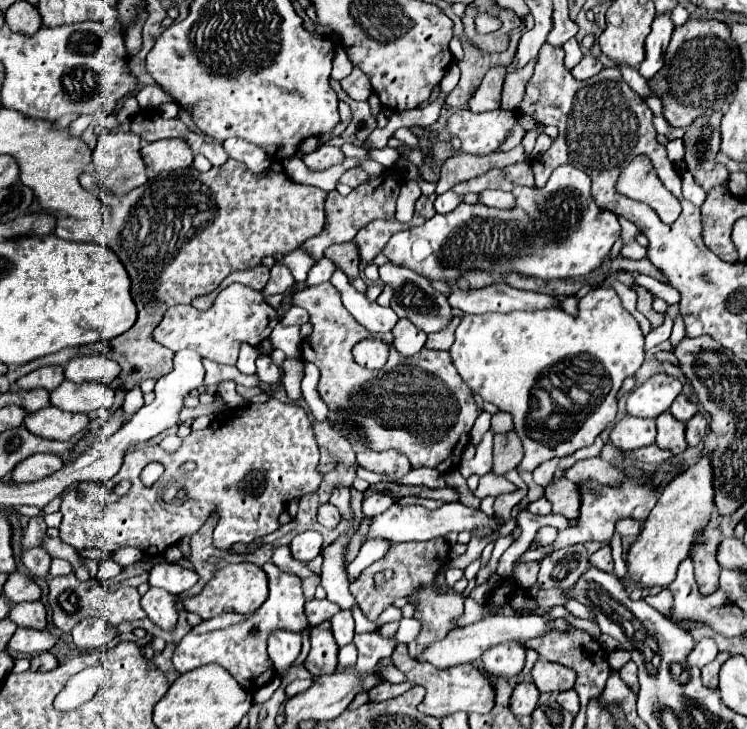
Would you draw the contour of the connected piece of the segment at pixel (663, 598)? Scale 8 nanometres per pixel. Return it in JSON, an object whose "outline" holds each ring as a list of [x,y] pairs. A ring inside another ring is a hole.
{"outline":[[[662,589],[658,595],[646,595],[644,599],[646,599],[648,605],[652,605],[652,607],[658,609],[658,611],[662,611],[664,615],[668,615],[668,611],[670,611],[670,607],[672,607],[670,591],[668,591],[668,589]]]}

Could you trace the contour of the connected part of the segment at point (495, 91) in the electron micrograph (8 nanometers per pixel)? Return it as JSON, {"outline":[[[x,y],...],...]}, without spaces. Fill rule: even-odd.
{"outline":[[[502,65],[490,69],[482,81],[482,85],[478,87],[478,91],[472,95],[472,99],[468,101],[468,107],[476,113],[480,111],[490,111],[500,107],[500,93],[502,93],[502,83],[504,83],[504,73],[502,73]]]}

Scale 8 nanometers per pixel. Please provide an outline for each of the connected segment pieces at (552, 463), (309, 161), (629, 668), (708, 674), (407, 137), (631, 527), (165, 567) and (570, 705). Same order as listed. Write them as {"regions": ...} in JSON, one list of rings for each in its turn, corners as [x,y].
{"regions":[[[[554,457],[554,459],[550,459],[550,461],[544,461],[542,465],[538,465],[538,469],[534,469],[534,481],[538,483],[538,485],[542,485],[542,487],[548,487],[550,485],[550,481],[552,481],[552,477],[554,477],[554,471],[556,471],[556,467],[558,467],[558,463],[560,463],[562,459],[558,459],[558,457]]],[[[324,143],[318,151],[314,151],[314,153],[306,153],[306,155],[302,155],[302,161],[306,163],[306,167],[310,169],[310,171],[326,171],[326,169],[330,169],[330,167],[334,167],[334,165],[340,165],[342,161],[344,161],[346,157],[344,157],[344,153],[338,149],[338,147],[332,147],[332,145],[328,145],[328,143]]],[[[628,661],[628,663],[620,669],[620,677],[622,677],[622,681],[624,681],[634,693],[638,693],[638,689],[640,689],[640,685],[638,685],[638,667],[634,665],[634,661]]],[[[724,651],[724,653],[718,653],[718,657],[702,669],[702,683],[704,683],[706,687],[710,687],[710,689],[716,689],[716,687],[718,687],[718,671],[720,671],[722,663],[724,663],[728,657],[730,657],[730,653],[726,653],[726,651]]],[[[406,127],[406,129],[398,129],[398,131],[394,133],[394,137],[400,139],[402,143],[406,143],[410,149],[420,149],[420,143],[418,143],[416,137],[412,135],[412,131],[408,131],[408,127]]],[[[622,519],[616,525],[616,531],[620,533],[620,537],[636,537],[640,533],[640,523],[634,519]]],[[[158,563],[152,567],[148,583],[150,583],[150,587],[160,587],[172,595],[178,595],[198,583],[198,573],[192,569],[184,569],[180,565]]],[[[562,691],[562,693],[558,693],[556,695],[556,701],[566,709],[566,711],[570,711],[570,713],[578,713],[578,695],[576,695],[576,691]]]]}

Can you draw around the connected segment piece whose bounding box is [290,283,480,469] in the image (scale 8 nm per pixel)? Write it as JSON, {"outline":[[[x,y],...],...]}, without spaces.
{"outline":[[[322,283],[322,285],[296,291],[290,295],[290,299],[296,307],[302,307],[310,313],[310,323],[314,325],[314,331],[308,339],[302,341],[302,359],[316,363],[316,367],[320,369],[322,377],[320,377],[320,383],[318,383],[318,393],[328,403],[328,409],[330,409],[328,419],[334,423],[334,427],[340,429],[340,423],[336,419],[336,407],[344,409],[346,415],[350,417],[350,421],[360,425],[362,431],[364,431],[362,423],[368,417],[372,417],[372,429],[368,429],[366,445],[374,451],[386,451],[386,449],[394,449],[394,445],[390,445],[390,433],[394,433],[396,427],[398,427],[398,433],[402,433],[400,427],[408,427],[408,425],[414,427],[416,421],[418,421],[420,441],[414,441],[414,433],[410,433],[410,429],[406,429],[408,439],[400,441],[402,443],[400,445],[402,453],[410,459],[414,469],[416,467],[438,467],[440,463],[444,463],[450,457],[452,449],[456,449],[460,439],[464,437],[464,427],[466,427],[466,435],[468,435],[476,417],[480,415],[480,407],[474,403],[472,389],[468,389],[468,385],[462,381],[462,377],[458,377],[458,371],[454,369],[454,363],[450,361],[450,353],[443,350],[423,348],[418,355],[402,357],[392,345],[392,333],[380,333],[380,335],[376,335],[376,339],[382,339],[384,343],[390,345],[388,363],[378,371],[364,369],[354,361],[352,347],[360,339],[368,339],[368,337],[374,337],[374,335],[368,333],[366,329],[362,329],[362,325],[358,325],[358,321],[354,321],[354,317],[350,317],[350,311],[342,305],[342,297],[332,283]]]}

